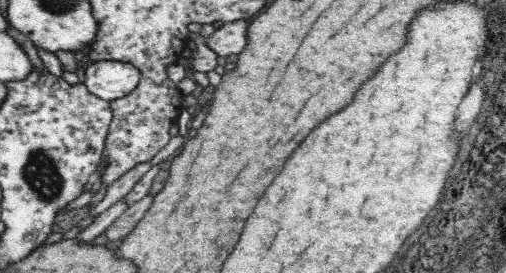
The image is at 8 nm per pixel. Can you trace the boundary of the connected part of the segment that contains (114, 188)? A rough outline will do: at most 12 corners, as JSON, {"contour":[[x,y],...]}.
{"contour":[[150,161],[135,165],[107,188],[88,215],[96,218],[135,187]]}

